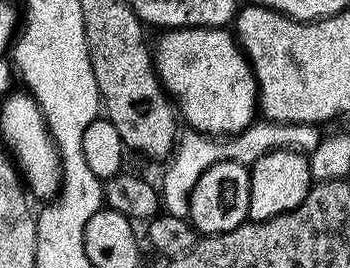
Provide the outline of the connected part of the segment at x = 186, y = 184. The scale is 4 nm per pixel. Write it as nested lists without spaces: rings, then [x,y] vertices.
[[[258,120],[235,136],[217,138],[194,129],[187,129],[178,136],[175,150],[172,152],[169,167],[161,182],[161,201],[166,214],[186,218],[190,214],[190,193],[205,169],[221,160],[233,160],[235,163],[250,167],[262,156],[276,150],[299,150],[310,155],[317,149],[323,138],[322,130],[312,123],[273,123]]]

